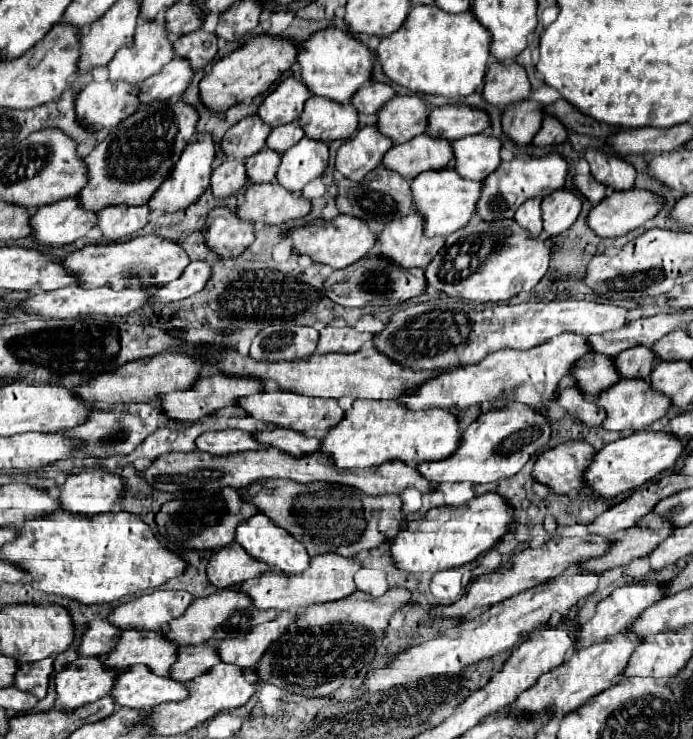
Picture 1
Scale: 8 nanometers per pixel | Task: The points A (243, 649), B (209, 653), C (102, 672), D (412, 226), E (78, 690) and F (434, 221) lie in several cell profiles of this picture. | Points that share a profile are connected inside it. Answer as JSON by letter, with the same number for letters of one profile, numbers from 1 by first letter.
{"A":1,"B":2,"C":3,"D":4,"E":3,"F":5}

